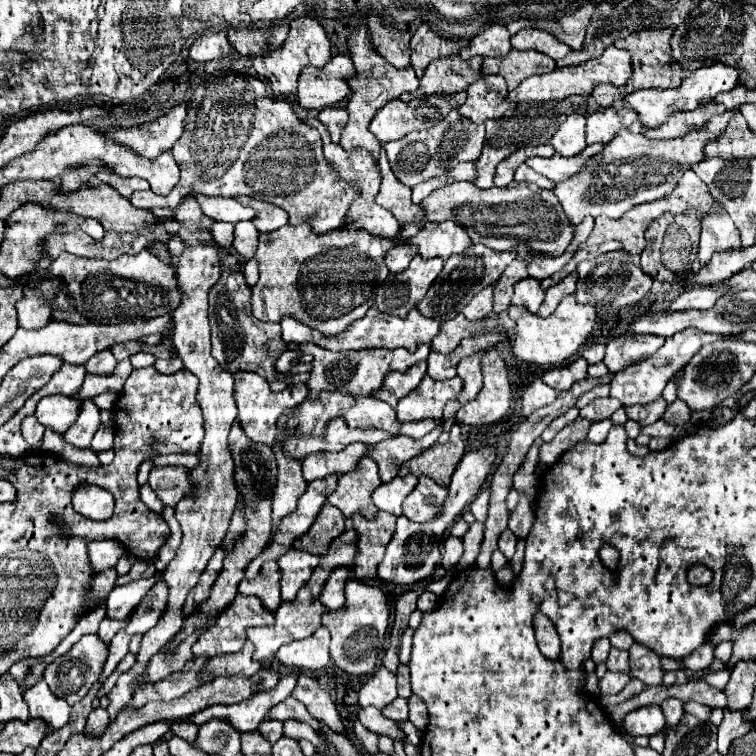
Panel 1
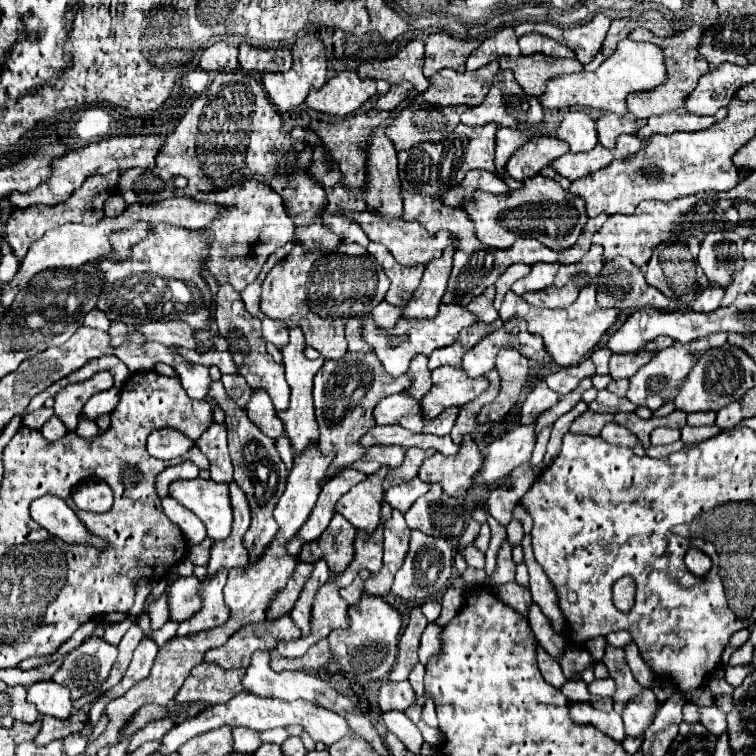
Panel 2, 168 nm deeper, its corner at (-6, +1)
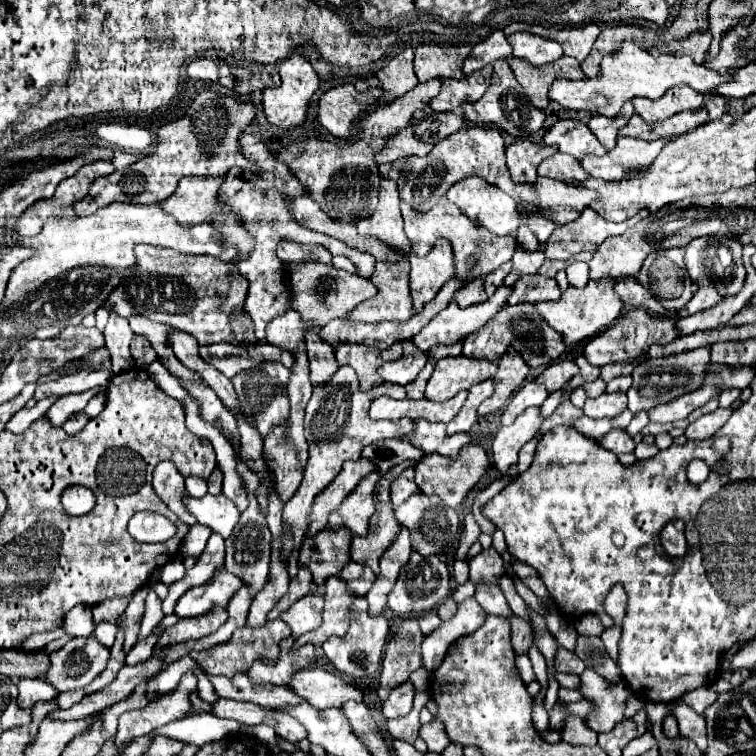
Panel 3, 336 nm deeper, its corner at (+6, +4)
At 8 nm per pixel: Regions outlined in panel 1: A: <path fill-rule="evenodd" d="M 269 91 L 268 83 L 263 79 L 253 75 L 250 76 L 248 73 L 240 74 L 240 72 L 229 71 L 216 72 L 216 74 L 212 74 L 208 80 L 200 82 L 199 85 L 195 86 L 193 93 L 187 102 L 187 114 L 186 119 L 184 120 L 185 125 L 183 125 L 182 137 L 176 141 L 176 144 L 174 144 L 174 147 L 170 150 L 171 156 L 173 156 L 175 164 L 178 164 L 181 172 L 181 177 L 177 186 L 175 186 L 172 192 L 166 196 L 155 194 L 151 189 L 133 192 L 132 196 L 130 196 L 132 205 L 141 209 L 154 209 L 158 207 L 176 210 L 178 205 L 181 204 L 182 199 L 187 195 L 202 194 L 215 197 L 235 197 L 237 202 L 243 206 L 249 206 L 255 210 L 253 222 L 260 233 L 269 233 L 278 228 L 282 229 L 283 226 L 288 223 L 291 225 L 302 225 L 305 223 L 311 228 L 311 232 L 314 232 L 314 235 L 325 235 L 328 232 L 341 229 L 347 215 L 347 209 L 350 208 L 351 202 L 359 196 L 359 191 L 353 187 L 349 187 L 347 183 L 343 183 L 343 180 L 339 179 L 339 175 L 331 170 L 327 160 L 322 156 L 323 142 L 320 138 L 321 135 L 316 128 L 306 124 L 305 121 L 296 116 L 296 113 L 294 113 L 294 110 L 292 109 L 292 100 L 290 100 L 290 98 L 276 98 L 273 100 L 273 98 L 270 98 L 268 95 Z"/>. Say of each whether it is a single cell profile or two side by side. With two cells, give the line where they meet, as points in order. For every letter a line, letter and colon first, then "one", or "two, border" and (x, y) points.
A: two, border (234, 196), (250, 195), (278, 205), (286, 213), (289, 222)

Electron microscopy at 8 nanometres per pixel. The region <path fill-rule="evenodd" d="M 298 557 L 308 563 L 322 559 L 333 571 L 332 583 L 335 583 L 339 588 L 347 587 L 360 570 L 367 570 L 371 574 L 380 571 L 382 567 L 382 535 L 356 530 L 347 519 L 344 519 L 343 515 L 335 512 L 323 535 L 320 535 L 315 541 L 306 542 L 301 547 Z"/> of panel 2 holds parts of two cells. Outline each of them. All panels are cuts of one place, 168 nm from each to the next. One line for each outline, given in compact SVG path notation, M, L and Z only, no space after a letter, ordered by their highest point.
M335 512L323 535L315 541L306 542L298 557L308 563L322 559L333 574L340 574L353 559L356 531L343 515Z
M357 530L353 548L353 559L347 565L346 570L341 571L340 574L333 574L333 578L331 578L336 587L347 587L360 570L367 570L371 574L376 574L382 567L382 535Z

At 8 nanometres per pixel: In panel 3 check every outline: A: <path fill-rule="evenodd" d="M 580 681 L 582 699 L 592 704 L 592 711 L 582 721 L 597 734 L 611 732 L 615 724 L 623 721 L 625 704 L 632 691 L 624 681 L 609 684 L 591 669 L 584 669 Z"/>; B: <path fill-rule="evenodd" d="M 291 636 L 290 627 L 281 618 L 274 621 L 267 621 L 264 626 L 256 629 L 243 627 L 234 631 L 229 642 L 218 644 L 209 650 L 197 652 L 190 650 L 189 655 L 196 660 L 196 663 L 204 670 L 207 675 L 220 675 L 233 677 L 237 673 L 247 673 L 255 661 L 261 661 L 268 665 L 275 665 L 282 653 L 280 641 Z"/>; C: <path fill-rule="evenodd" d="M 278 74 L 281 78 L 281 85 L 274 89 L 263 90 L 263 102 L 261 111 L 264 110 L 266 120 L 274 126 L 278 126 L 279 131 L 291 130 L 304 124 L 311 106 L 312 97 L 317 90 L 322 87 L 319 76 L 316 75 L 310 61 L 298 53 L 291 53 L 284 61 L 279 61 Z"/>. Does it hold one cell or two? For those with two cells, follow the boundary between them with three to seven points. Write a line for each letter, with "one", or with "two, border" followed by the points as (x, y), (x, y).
A: one
B: one
C: one

